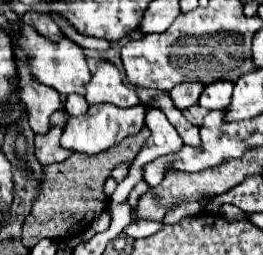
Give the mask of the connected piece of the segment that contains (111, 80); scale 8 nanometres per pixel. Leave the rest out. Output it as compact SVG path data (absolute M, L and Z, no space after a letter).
M98 59L96 71L86 85L86 101L92 103L114 103L116 107L132 107L140 103L138 93L132 85L124 83L118 67L106 59Z

